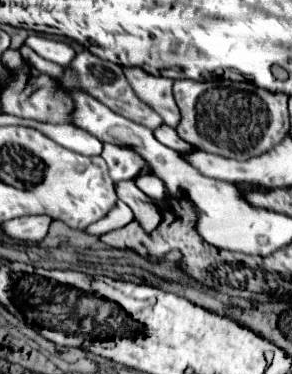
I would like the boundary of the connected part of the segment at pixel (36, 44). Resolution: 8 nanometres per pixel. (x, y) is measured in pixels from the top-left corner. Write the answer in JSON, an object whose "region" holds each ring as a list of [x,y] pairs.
{"region":[[[29,35],[27,41],[25,41],[25,45],[31,47],[43,59],[55,61],[61,67],[67,67],[71,63],[71,59],[75,57],[75,51],[67,43],[53,41],[53,39],[47,39],[47,37],[39,37],[39,35]]]}

